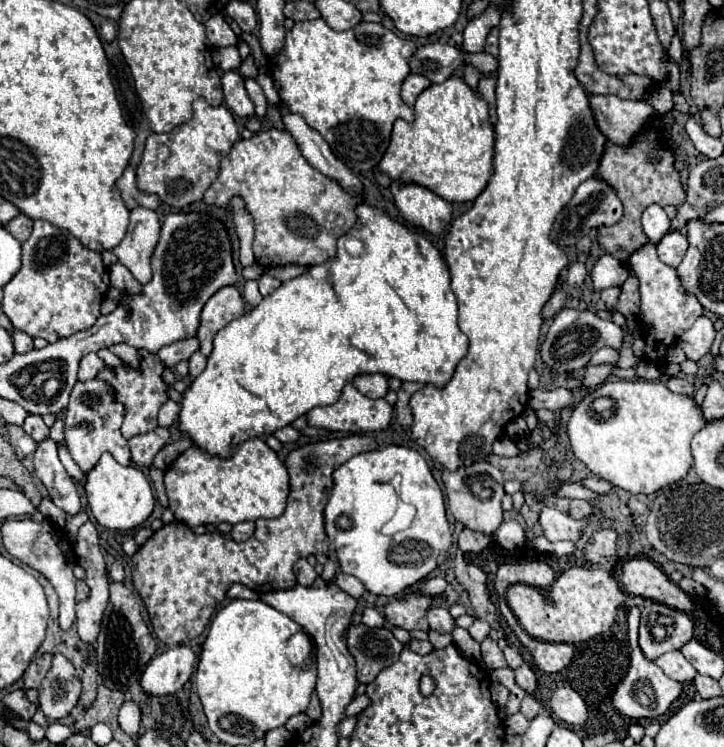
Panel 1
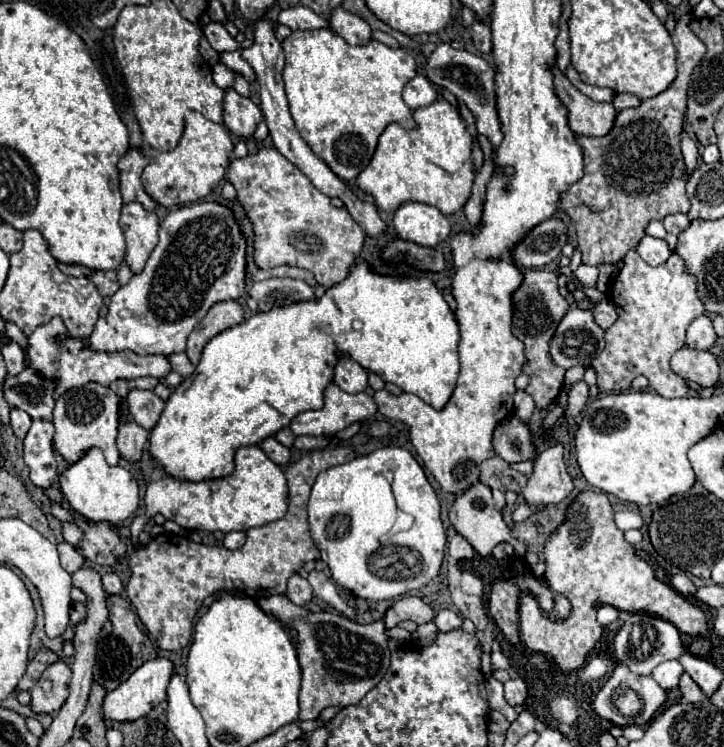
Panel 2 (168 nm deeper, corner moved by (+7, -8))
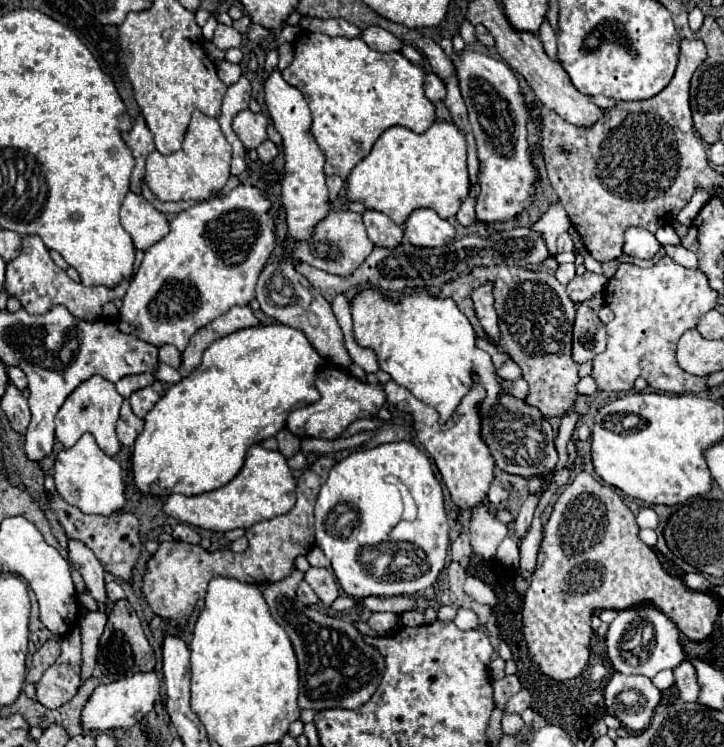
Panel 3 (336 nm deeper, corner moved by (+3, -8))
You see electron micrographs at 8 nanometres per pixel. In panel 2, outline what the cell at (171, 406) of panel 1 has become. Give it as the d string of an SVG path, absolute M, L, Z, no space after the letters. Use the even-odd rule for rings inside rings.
M130 389L126 401L130 405L132 419L146 431L152 431L164 411L164 401L152 391L142 391L142 389Z

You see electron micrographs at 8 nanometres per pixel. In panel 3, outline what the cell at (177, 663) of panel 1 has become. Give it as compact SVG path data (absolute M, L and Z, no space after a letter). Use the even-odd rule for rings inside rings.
M136 673L128 679L98 685L90 699L82 707L82 727L84 731L108 731L108 729L128 729L136 725L148 711L152 711L160 693L160 677L152 673Z

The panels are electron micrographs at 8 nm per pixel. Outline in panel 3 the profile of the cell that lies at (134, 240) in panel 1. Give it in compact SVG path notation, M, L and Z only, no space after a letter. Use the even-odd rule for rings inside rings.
M128 193L120 209L120 223L132 235L136 249L146 251L168 233L168 219L138 193Z

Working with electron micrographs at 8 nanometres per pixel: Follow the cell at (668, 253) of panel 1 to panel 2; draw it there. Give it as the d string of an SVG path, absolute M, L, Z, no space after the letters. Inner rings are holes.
M650 235L642 237L642 241L636 247L636 251L652 267L666 263L668 257L672 255L672 251L670 251L670 247L668 247L668 243L664 239L656 239L656 237L650 237Z

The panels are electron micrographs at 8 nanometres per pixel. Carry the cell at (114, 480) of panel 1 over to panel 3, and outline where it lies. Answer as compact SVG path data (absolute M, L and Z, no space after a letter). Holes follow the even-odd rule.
M84 433L74 447L62 449L56 455L54 463L54 483L60 497L78 507L82 513L98 513L98 515L110 515L124 507L124 481L122 481L122 469L120 465L108 457L94 441L90 433Z

